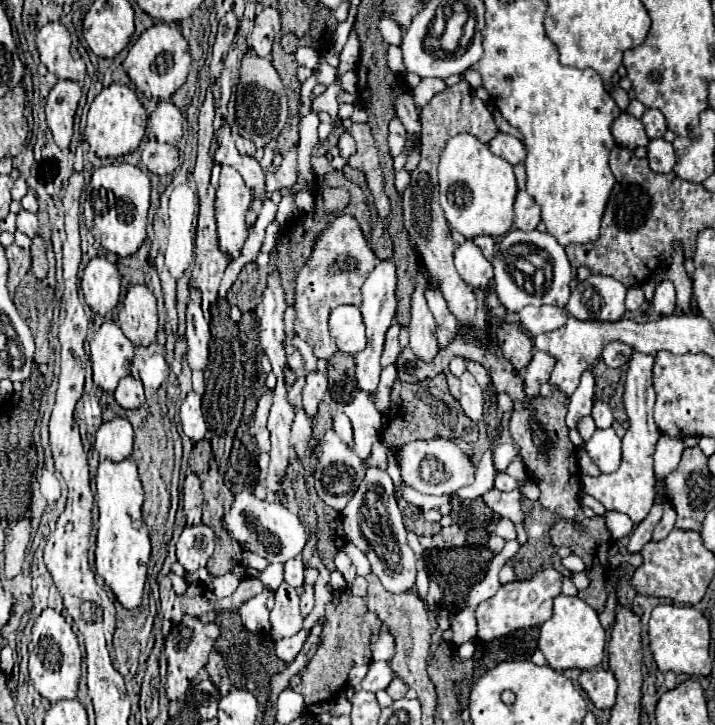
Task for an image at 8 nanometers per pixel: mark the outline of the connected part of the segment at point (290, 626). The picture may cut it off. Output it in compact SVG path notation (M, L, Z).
M281 584L275 592L275 606L271 610L271 638L275 642L293 636L301 630L303 616L299 612L299 594L289 584Z

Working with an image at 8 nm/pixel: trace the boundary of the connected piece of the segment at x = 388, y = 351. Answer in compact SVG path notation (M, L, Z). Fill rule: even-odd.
M393 324L393 326L387 330L385 350L383 350L383 356L381 356L381 366L387 368L389 364L395 364L399 352L401 352L401 350L399 350L399 326Z

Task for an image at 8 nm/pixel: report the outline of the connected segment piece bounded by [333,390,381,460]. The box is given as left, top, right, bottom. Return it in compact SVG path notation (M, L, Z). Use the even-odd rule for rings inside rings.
M361 390L349 404L340 406L335 401L333 404L349 416L355 434L355 452L361 456L361 460L365 460L365 456L369 456L371 444L377 440L377 436L381 436L381 414L377 412L373 400Z

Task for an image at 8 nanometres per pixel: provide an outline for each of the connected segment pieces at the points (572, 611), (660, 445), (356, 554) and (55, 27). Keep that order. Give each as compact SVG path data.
M557 596L553 602L553 616L541 626L539 648L553 670L579 668L589 670L603 662L605 656L605 628L599 622L599 614L585 604L579 596Z
M661 434L655 450L655 476L657 480L663 480L669 472L673 472L681 460L681 454L685 450L685 444L681 440L669 438Z
M347 542L347 546L345 546L345 554L351 558L353 566L357 568L357 576L365 577L369 574L369 560L365 558L365 554L363 554L357 546L353 546L351 542Z
M49 22L37 32L37 50L41 62L51 74L63 80L81 82L85 78L85 62L79 52L71 50L71 34L59 22Z

